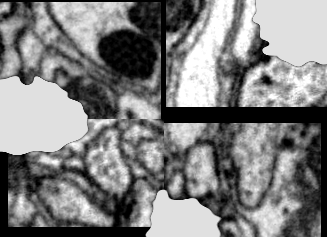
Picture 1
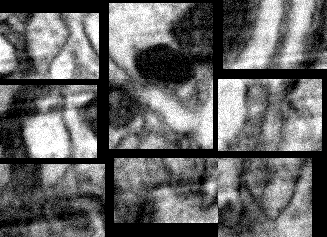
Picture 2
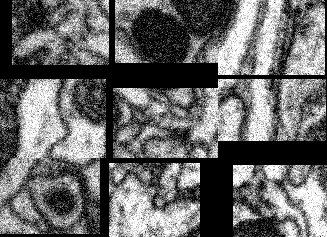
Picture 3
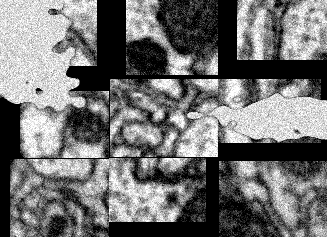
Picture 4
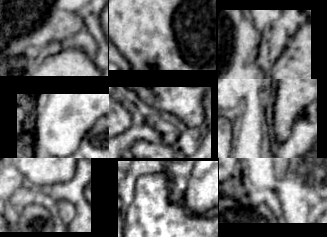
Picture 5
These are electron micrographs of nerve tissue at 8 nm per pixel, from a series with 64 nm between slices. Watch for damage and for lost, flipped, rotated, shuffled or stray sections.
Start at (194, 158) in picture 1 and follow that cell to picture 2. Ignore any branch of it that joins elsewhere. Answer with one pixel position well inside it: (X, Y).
(222, 184)

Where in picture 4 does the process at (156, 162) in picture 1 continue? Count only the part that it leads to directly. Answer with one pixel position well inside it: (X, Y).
(145, 135)

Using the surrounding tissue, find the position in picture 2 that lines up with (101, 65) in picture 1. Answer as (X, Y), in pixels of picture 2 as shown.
(135, 76)

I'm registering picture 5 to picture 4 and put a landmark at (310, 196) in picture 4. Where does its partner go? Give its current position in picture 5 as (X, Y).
(319, 210)

